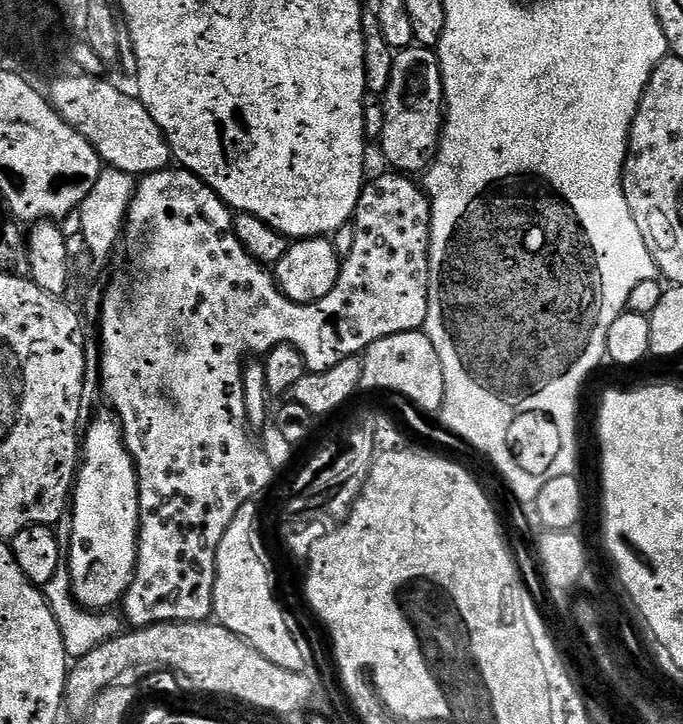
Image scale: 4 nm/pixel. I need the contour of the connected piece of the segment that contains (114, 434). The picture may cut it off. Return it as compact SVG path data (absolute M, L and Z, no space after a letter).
M111 415L100 416L88 428L88 433L82 436L82 467L77 471L74 493L70 498L70 520L72 516L72 541L66 544L66 567L72 576L72 593L76 595L76 602L82 608L89 610L108 610L119 605L124 599L126 590L136 573L136 543L140 537L140 487L138 486L138 474L136 463L132 460L128 448L124 444L124 433L120 431L119 420Z

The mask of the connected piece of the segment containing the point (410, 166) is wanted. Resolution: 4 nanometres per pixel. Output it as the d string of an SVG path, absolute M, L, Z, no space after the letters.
M419 46L399 49L394 55L394 70L390 70L390 86L386 86L382 103L384 121L378 147L387 167L401 174L423 173L440 149L440 133L444 126L444 79L440 73L439 55L433 49Z

